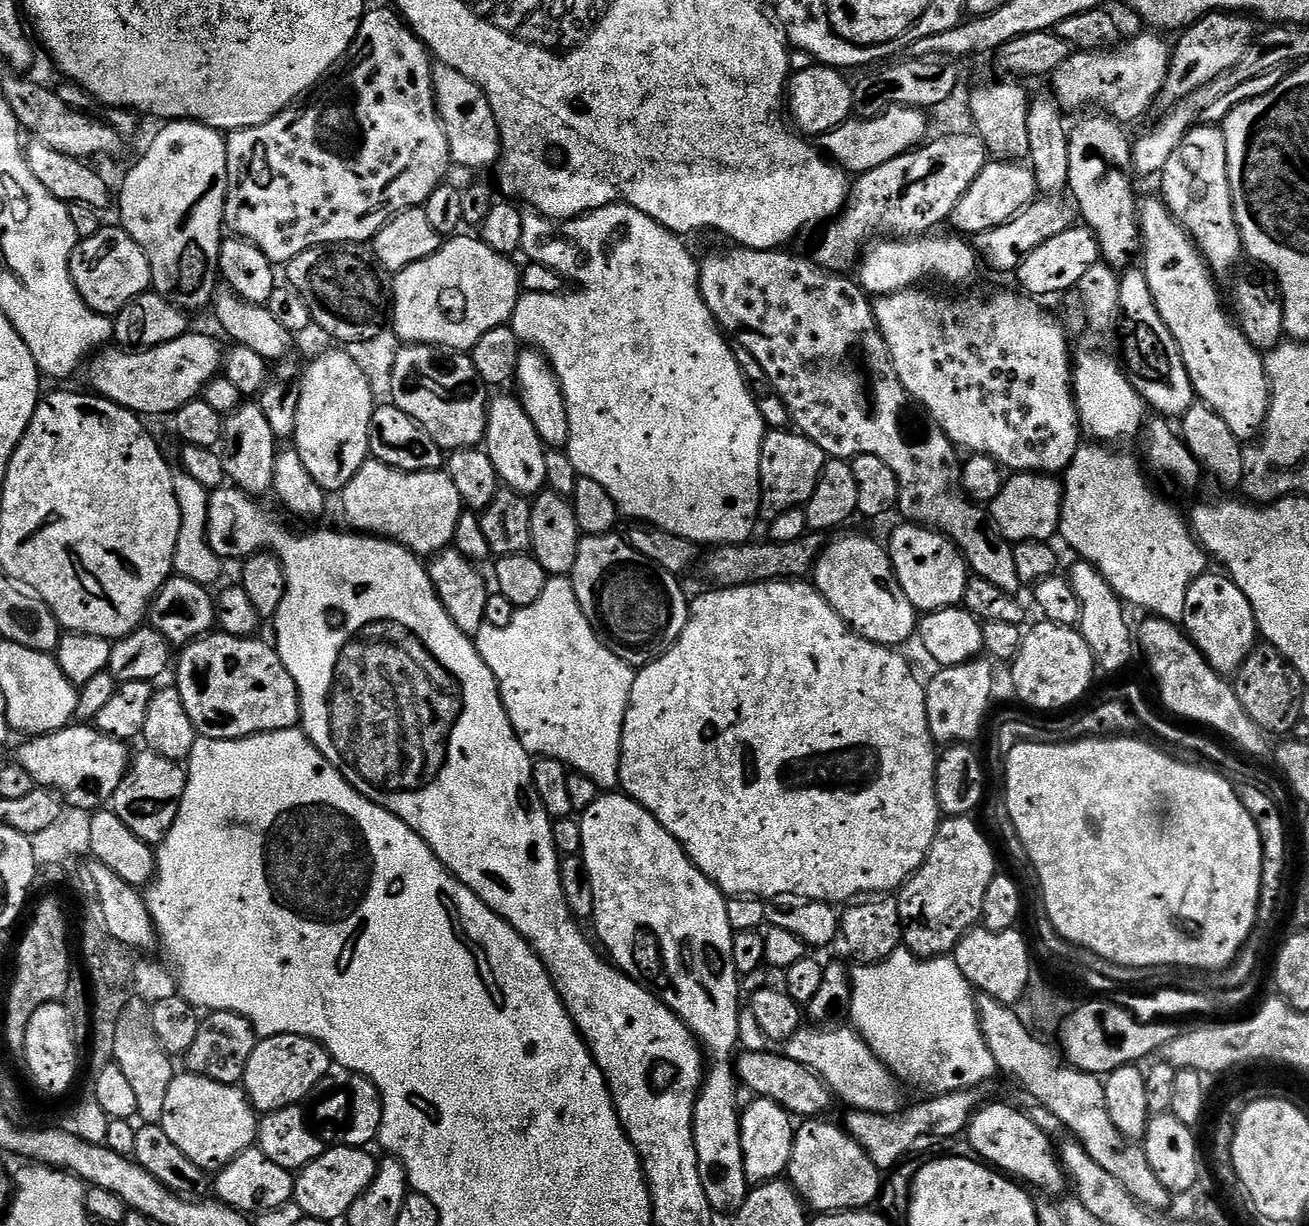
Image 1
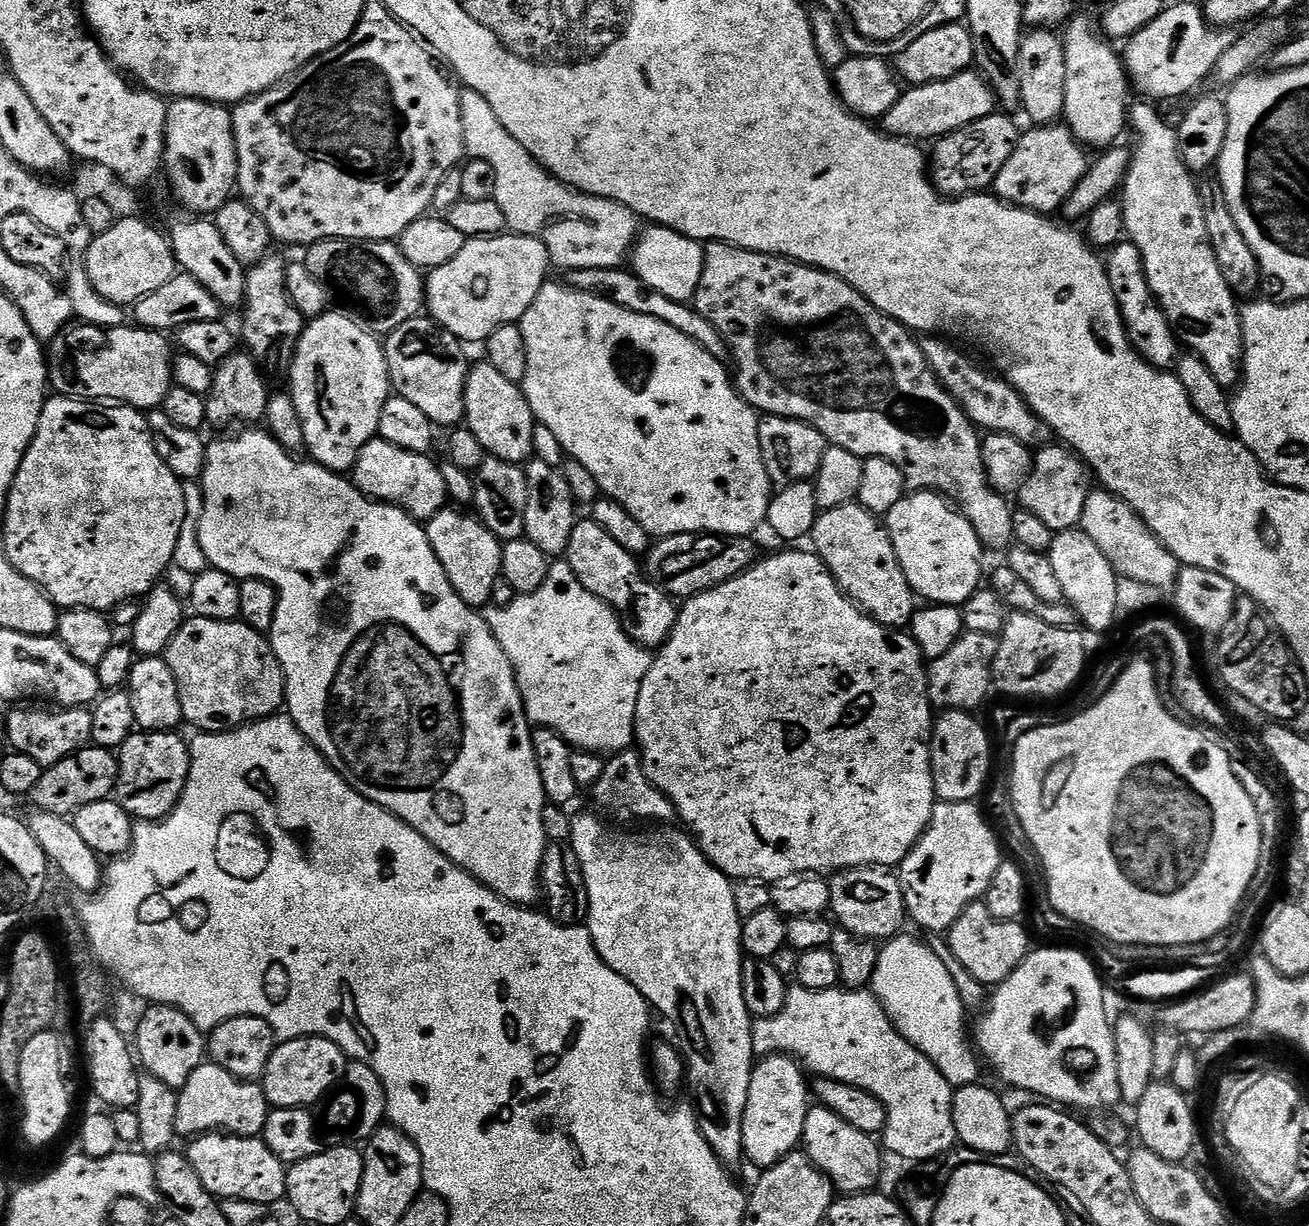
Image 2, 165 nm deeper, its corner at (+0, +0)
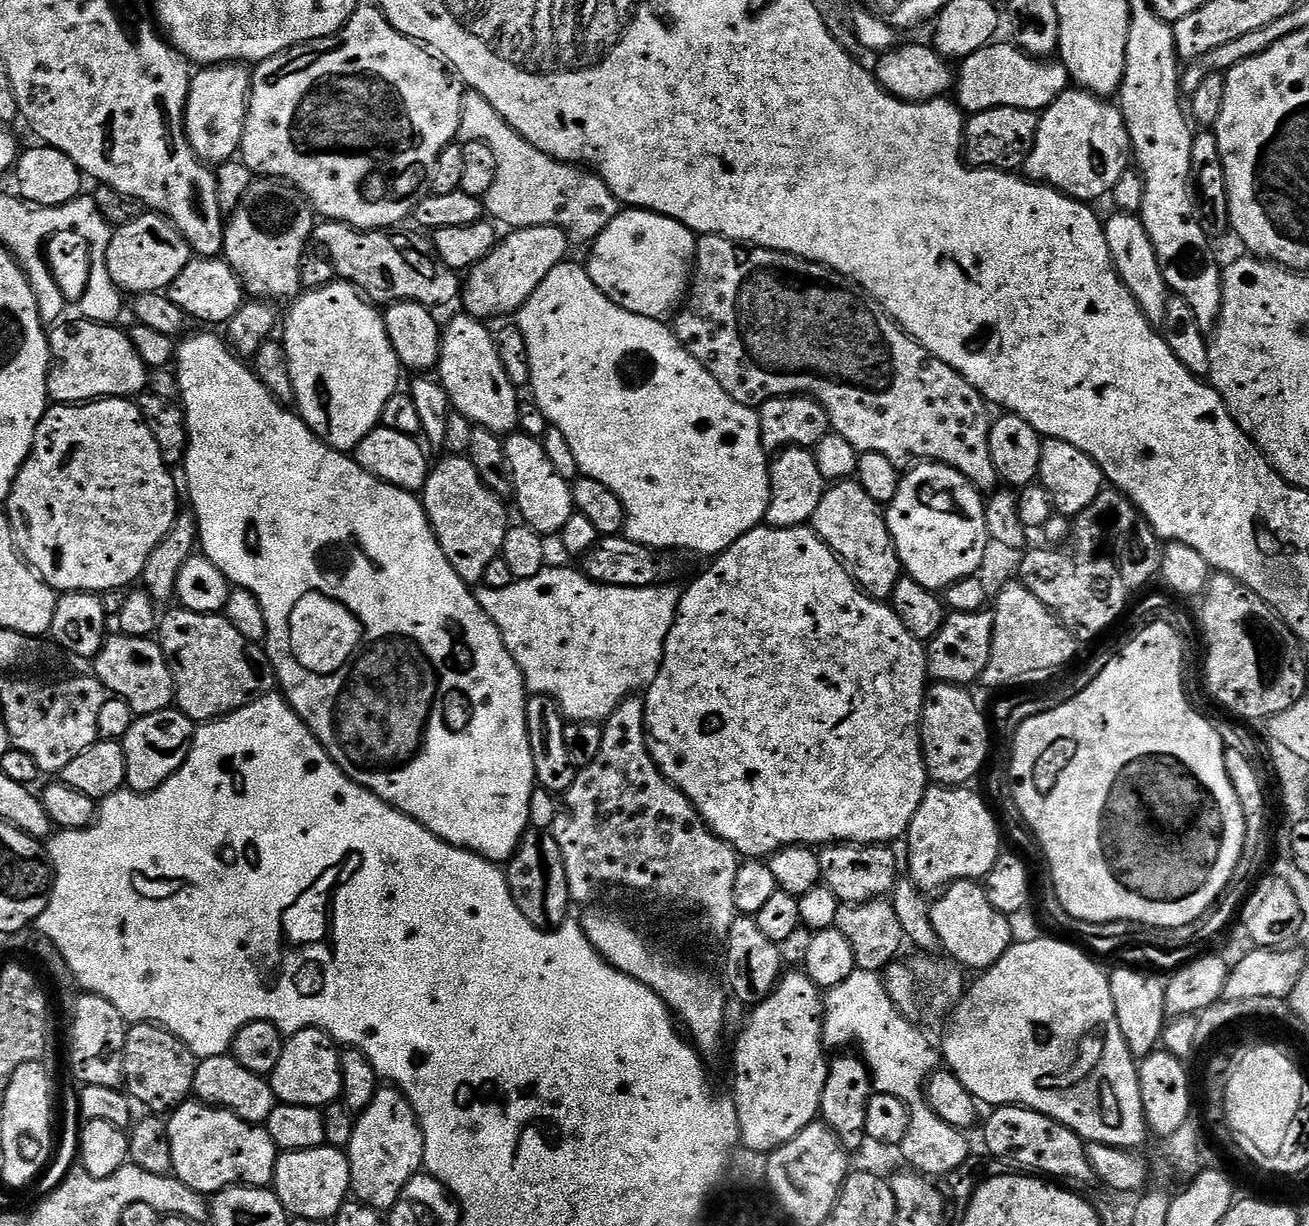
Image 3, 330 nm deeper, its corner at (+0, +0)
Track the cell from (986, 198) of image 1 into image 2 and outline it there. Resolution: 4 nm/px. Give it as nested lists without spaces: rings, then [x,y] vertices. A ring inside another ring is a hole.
[[[1063,123],[1032,126],[1029,129],[1029,132],[1027,129],[1021,135],[1014,154],[1010,154],[1010,162],[998,170],[995,195],[1005,204],[1013,204],[1016,208],[1029,208],[1041,214],[1059,213],[1070,198],[1074,186],[1078,186],[1078,182],[1082,182],[1088,172],[1089,153]]]

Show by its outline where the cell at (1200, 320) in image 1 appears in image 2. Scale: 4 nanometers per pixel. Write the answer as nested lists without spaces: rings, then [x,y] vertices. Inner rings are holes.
[[[1133,103],[1130,108],[1131,127],[1132,124],[1136,127],[1140,137],[1136,140],[1136,149],[1131,149],[1128,176],[1122,185],[1124,230],[1127,239],[1136,244],[1142,254],[1152,295],[1166,314],[1177,341],[1206,362],[1210,374],[1218,378],[1225,390],[1232,390],[1239,385],[1244,371],[1244,331],[1240,325],[1242,308],[1236,293],[1230,290],[1226,278],[1222,278],[1222,270],[1218,270],[1218,262],[1210,246],[1210,234],[1206,234],[1206,214],[1202,210],[1198,180],[1182,162],[1177,129],[1164,121],[1155,103],[1144,103],[1148,104]]]

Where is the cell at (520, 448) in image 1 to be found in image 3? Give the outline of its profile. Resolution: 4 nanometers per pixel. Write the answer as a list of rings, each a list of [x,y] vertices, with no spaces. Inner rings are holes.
[[[459,314],[442,332],[438,379],[446,390],[449,405],[462,414],[472,425],[497,434],[512,434],[517,431],[521,397],[516,397],[517,385],[510,382],[502,358],[498,358],[496,337],[483,319]]]

